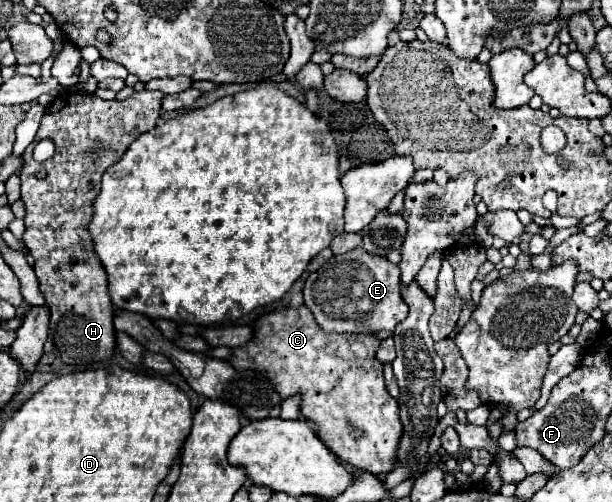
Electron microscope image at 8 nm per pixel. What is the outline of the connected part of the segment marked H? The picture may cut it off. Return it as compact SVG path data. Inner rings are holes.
M142 91L134 93L126 101L104 101L96 95L84 93L62 93L48 107L40 121L40 129L36 133L36 143L42 139L52 139L56 143L56 153L52 159L38 163L32 159L32 149L24 151L24 165L20 171L22 179L22 201L26 205L26 233L24 245L34 257L34 271L40 283L40 291L50 307L50 333L52 341L66 365L86 367L100 365L100 361L108 361L114 351L114 307L108 297L106 287L106 271L102 269L92 239L86 231L88 221L92 217L92 201L100 191L100 179L106 167L116 163L126 147L142 133L156 127L156 121L162 111L162 91ZM46 169L46 177L38 179L36 173Z

